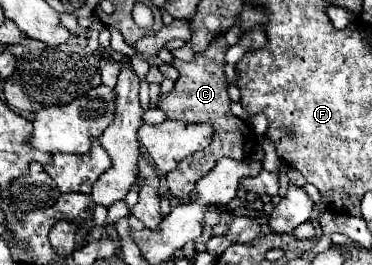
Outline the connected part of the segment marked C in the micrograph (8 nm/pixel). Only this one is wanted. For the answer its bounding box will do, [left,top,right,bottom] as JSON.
[157,34,255,200]

